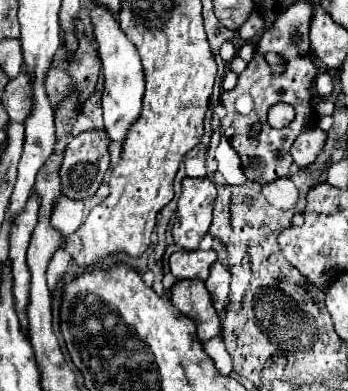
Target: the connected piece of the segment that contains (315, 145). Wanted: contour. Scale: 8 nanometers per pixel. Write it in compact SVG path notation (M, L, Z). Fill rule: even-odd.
M319 127L309 129L307 133L301 133L295 139L295 145L291 147L291 157L293 161L303 169L307 165L311 165L317 157L317 153L323 149L325 143L325 131L321 131Z

